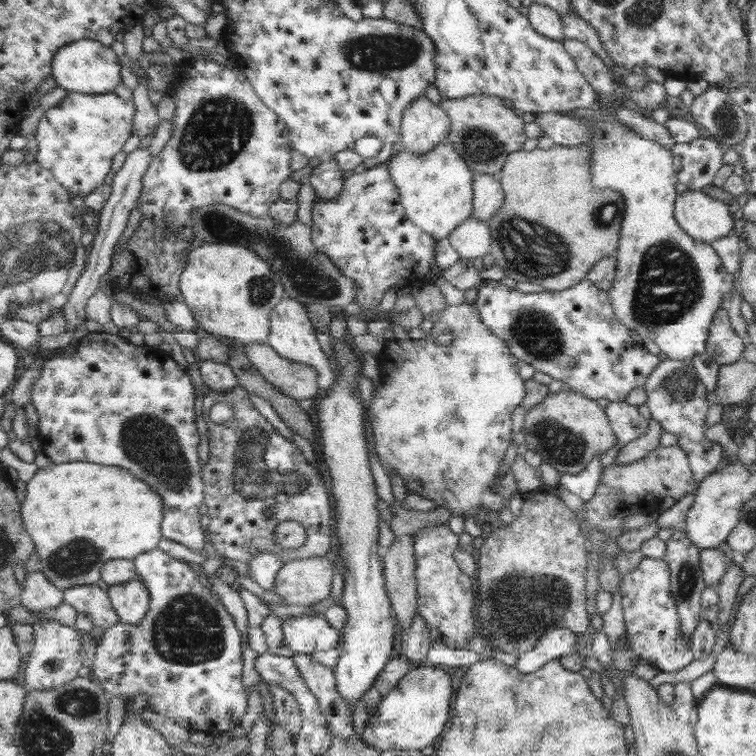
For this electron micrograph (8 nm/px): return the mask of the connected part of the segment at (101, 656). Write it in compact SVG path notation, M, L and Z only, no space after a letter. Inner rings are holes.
M157 548L139 555L134 559L138 579L147 585L151 593L151 602L149 612L140 624L120 623L112 628L105 630L102 638L97 642L95 649L95 659L89 663L91 675L102 685L103 689L113 696L124 697L126 702L133 702L134 696L145 694L147 696L147 707L154 712L165 717L171 717L175 723L185 728L189 733L204 731L210 736L215 736L219 732L229 732L233 728L239 728L243 722L243 716L247 714L247 691L245 691L245 682L243 682L243 635L237 627L233 615L227 610L222 600L213 594L205 584L197 578L197 568L189 563L179 560L167 552Z

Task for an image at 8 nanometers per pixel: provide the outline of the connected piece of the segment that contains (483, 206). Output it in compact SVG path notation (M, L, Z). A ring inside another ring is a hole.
M474 174L474 216L486 222L503 207L502 185L489 174Z

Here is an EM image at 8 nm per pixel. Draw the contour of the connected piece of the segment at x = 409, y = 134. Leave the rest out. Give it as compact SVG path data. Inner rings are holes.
M426 96L415 100L405 112L402 120L402 142L404 149L413 154L427 154L437 146L449 140L451 128L450 116L438 104L433 104Z

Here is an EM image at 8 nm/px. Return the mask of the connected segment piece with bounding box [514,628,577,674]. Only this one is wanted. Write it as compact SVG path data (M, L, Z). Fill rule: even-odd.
M567 628L551 629L543 634L529 651L517 654L514 667L523 674L529 674L558 656L575 653L577 633Z

